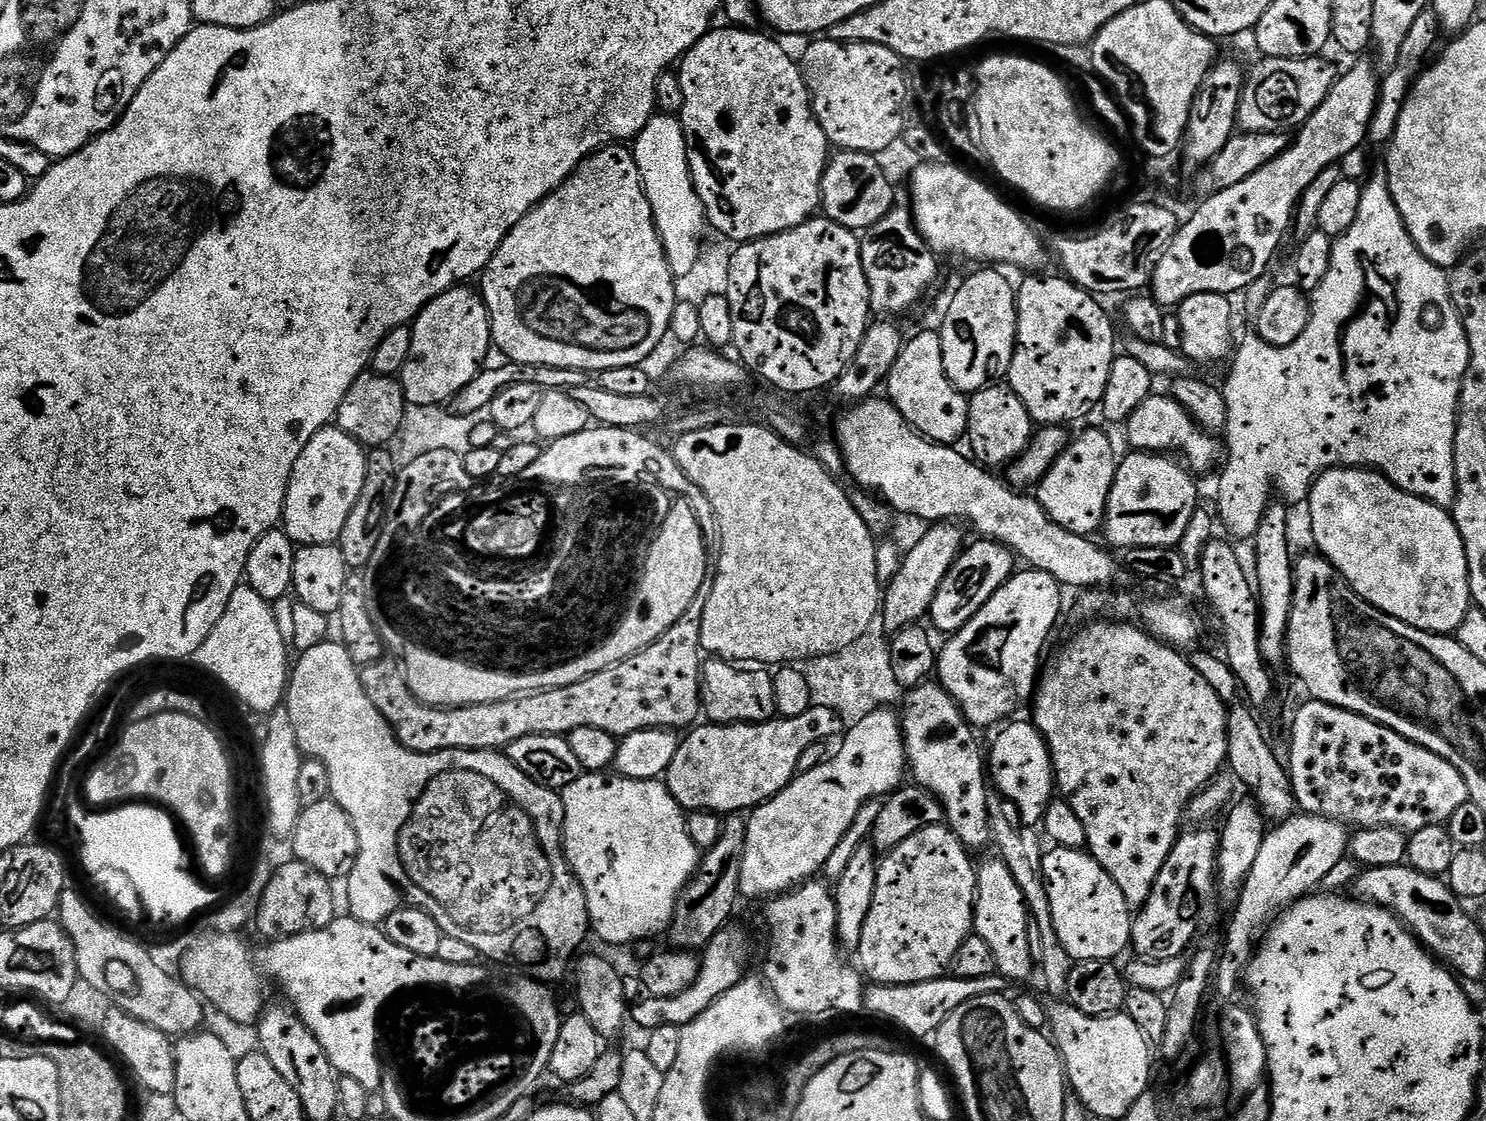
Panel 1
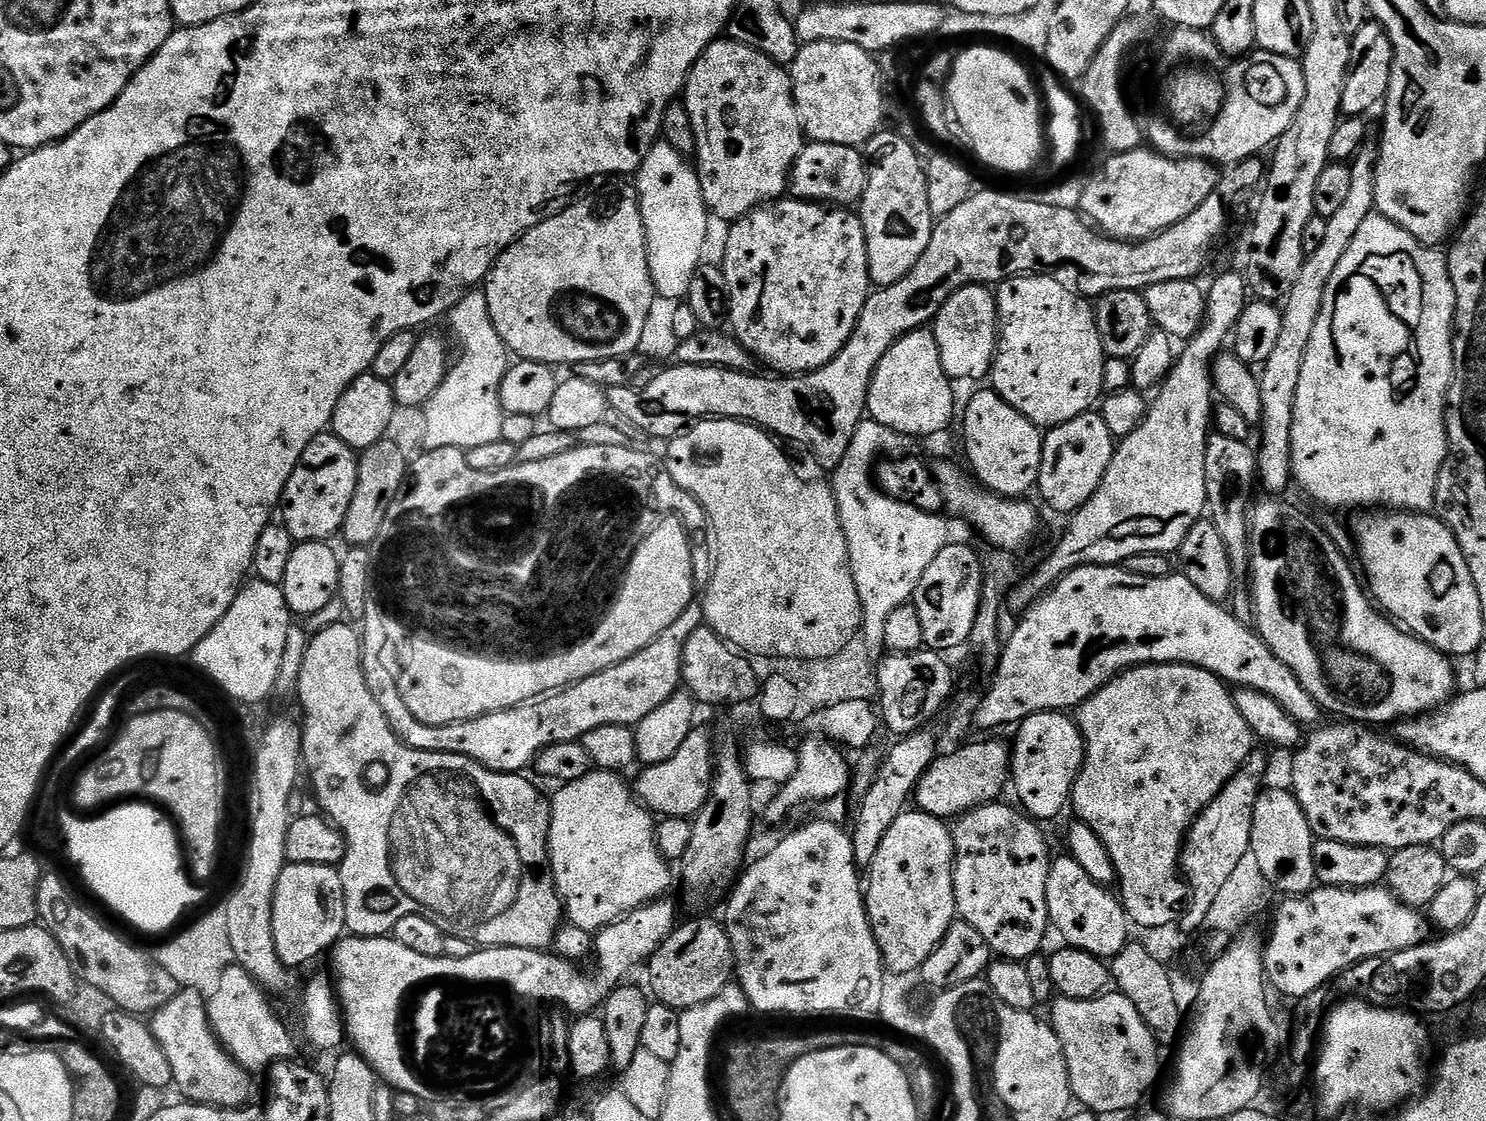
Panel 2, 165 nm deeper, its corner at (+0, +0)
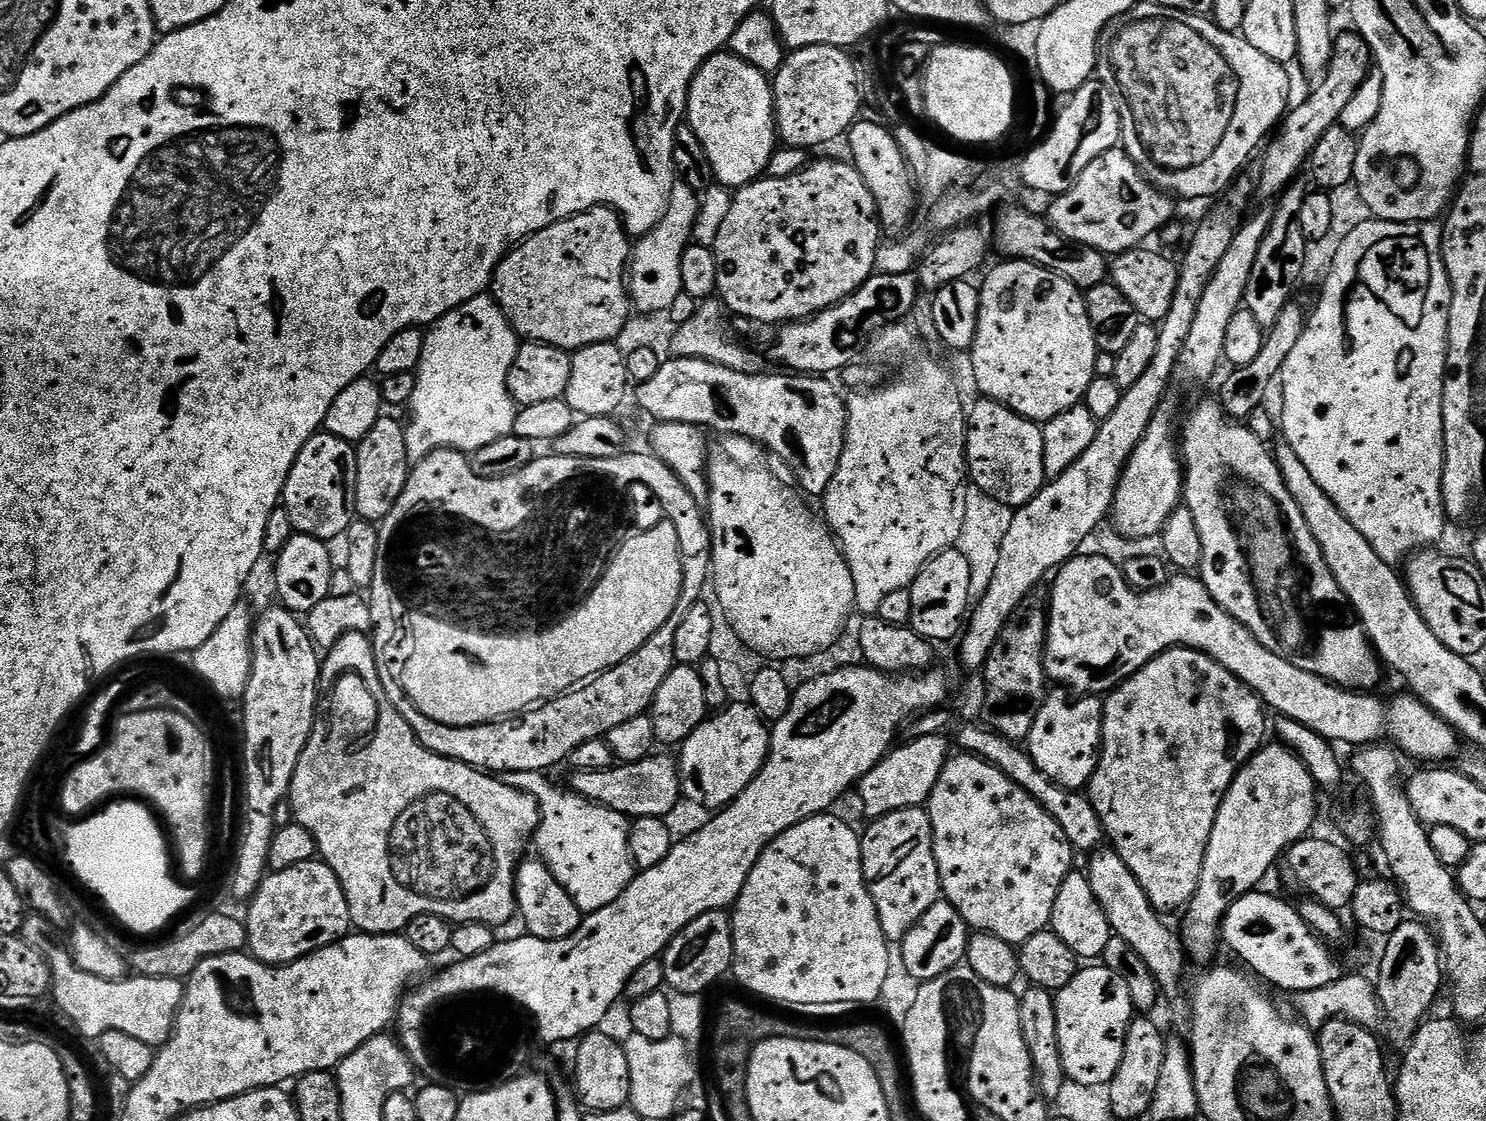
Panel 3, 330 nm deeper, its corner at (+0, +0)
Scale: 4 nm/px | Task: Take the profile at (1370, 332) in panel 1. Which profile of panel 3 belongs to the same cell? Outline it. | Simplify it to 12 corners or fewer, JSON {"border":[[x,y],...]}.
{"border":[[1367,218],[1286,358],[1282,436],[1380,559],[1444,536],[1452,283]]}

